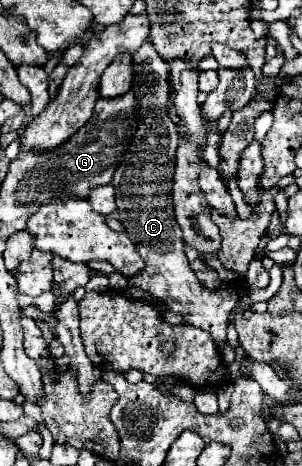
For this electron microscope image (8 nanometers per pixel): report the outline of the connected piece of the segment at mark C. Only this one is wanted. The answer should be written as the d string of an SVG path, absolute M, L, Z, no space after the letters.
M141 47L135 53L135 85L137 101L141 103L141 119L137 135L129 145L121 165L115 171L115 203L117 219L123 223L127 235L135 241L139 255L145 261L145 269L129 279L131 285L147 289L155 299L161 299L171 311L179 313L181 323L201 327L217 339L217 349L225 347L225 333L231 323L233 307L239 301L239 291L233 285L223 285L219 291L205 289L195 277L189 261L183 253L183 237L177 227L173 203L171 203L171 185L175 171L175 151L179 143L177 125L167 115L167 101L171 95L169 83L169 65L157 55L153 47Z

